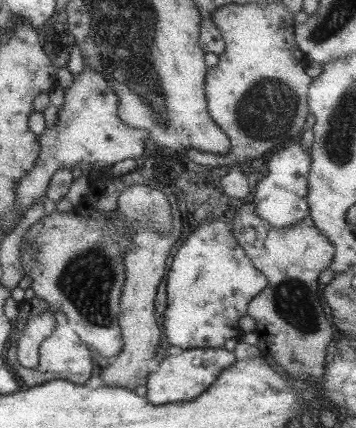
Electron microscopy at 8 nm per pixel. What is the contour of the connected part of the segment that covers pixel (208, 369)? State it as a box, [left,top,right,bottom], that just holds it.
[145,348,235,405]

